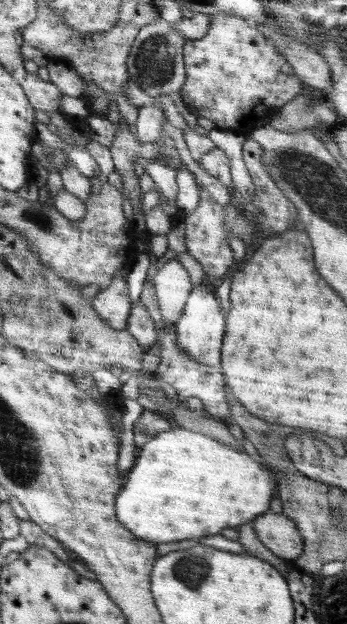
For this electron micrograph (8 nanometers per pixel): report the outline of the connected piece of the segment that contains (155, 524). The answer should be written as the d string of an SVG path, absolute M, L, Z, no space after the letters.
M175 426L166 432L160 432L154 438L151 438L144 446L138 449L137 457L135 458L134 466L129 470L127 475L126 484L122 491L118 493L115 500L115 515L117 521L127 528L136 538L142 540L149 540L154 544L162 544L164 542L176 542L180 540L188 540L192 538L214 536L220 534L223 528L239 528L241 524L246 524L249 521L253 521L258 515L268 512L270 506L270 500L272 495L278 492L280 483L278 483L278 474L274 473L274 469L270 468L269 464L258 463L255 453L246 444L241 443L243 447L242 452L238 452L237 448L229 446L228 444L222 444L217 440L213 440L209 436L200 432L194 432L186 430L180 426Z

